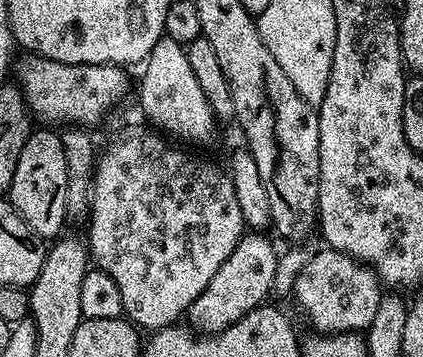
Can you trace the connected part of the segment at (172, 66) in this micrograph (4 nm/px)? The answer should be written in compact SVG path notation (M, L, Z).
M164 34L157 42L157 46L153 46L142 68L143 77L139 80L139 104L143 107L144 114L152 120L148 121L160 133L179 142L207 140L214 134L217 127L215 115L201 91L197 77L189 67L189 58L184 45L173 42L173 38Z

